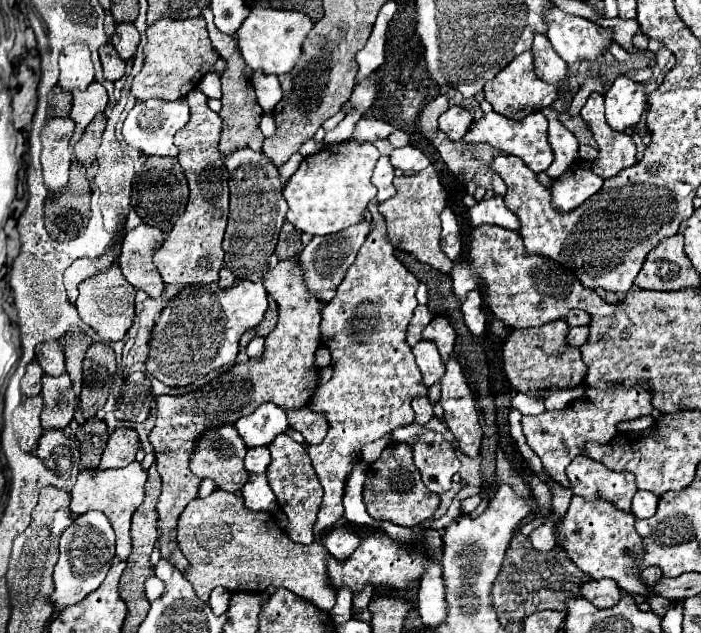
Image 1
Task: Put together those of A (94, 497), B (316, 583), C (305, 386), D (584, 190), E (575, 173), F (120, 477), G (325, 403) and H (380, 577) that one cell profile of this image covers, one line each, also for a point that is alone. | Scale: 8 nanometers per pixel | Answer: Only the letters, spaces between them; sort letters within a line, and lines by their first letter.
A F
B
C
D E
G
H

